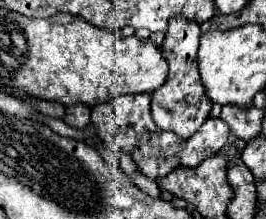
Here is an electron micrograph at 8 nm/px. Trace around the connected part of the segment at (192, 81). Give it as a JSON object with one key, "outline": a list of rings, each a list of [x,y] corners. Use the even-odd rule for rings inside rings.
{"outline":[[[173,17],[163,41],[163,55],[169,63],[169,75],[161,89],[153,91],[151,115],[159,129],[173,131],[183,139],[189,139],[209,117],[213,101],[205,97],[205,87],[201,85],[201,75],[197,73],[197,49],[199,49],[201,29],[195,21],[185,21],[185,17]]]}

